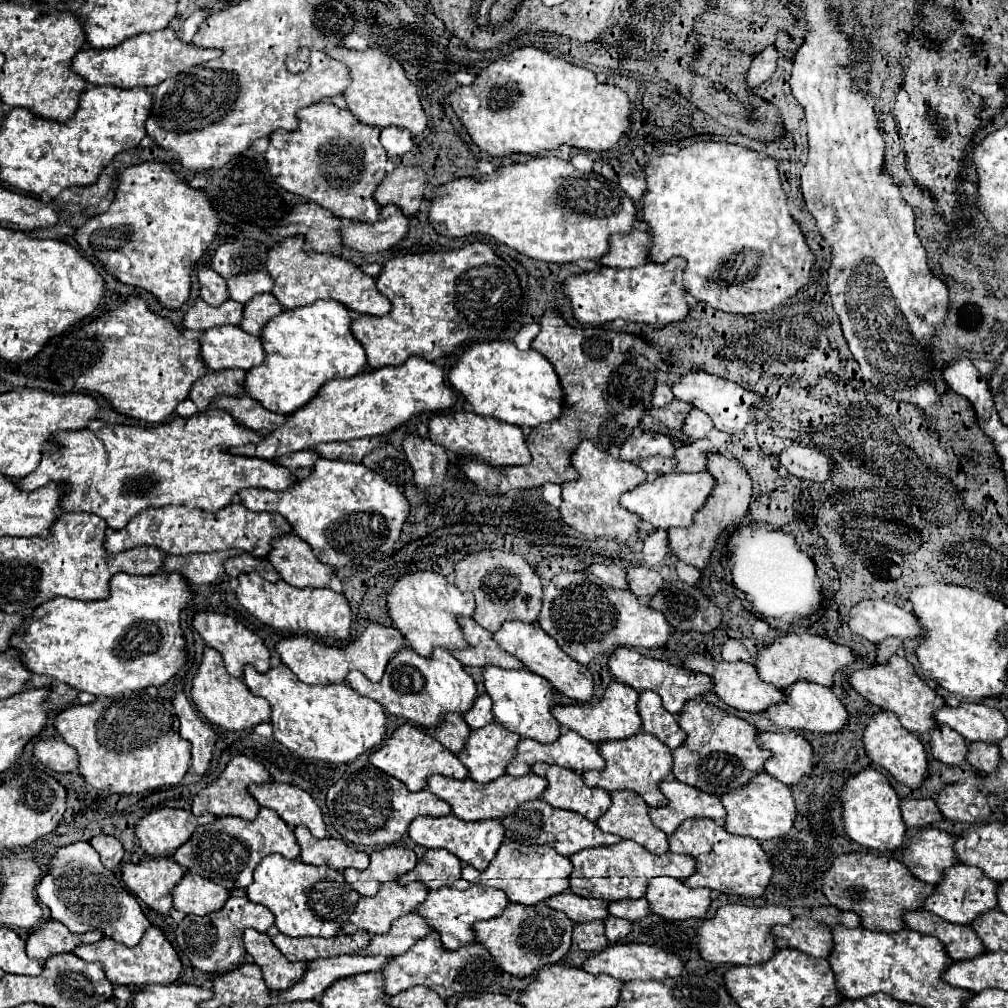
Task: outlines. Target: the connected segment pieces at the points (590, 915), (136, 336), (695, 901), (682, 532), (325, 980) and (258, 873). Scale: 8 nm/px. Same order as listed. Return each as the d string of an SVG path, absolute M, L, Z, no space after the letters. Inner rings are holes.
M565 891L561 895L555 895L551 899L545 901L545 905L557 909L557 911L563 911L567 917L571 917L573 923L589 923L589 921L605 921L609 917L609 911L607 911L607 901L603 899L585 899L585 897L579 897L571 891Z
M129 299L119 309L105 313L91 325L73 329L57 339L55 347L57 351L51 357L51 369L53 377L65 385L65 391L101 393L117 411L147 423L161 423L171 417L175 407L189 397L193 383L207 375L207 365L199 355L199 341L185 339L183 331L171 319L157 315L145 299Z
M653 877L647 887L647 901L653 913L673 919L705 919L711 905L709 889L691 889L675 877Z
M711 453L709 463L707 463L707 471L713 473L713 477L717 479L717 487L709 495L705 507L699 513L695 513L695 521L691 527L667 531L669 533L669 547L677 555L677 559L687 565L693 565L697 569L705 569L709 565L709 557L717 545L717 537L729 525L737 523L739 517L747 515L749 501L751 501L751 479L749 479L745 467L737 459L721 455L721 453Z
M339 955L339 957L327 957L327 959L315 959L311 963L307 963L307 973L303 975L303 979L293 985L291 989L285 989L281 991L281 1001L303 1001L303 999L321 999L323 997L323 991L327 987L331 987L331 983L343 979L343 977L351 977L351 975L359 975L359 973L369 973L369 971L381 971L385 965L387 965L387 959L391 957L385 957L385 955Z
M277 853L265 857L253 875L253 883L247 887L247 897L253 903L263 903L269 907L275 915L277 929L287 937L333 937L343 929L343 923L351 917L351 911L355 909L355 903L359 901L359 893L349 887L349 883L343 879L343 873L329 869L329 867L315 867L307 865L299 859L291 861Z

